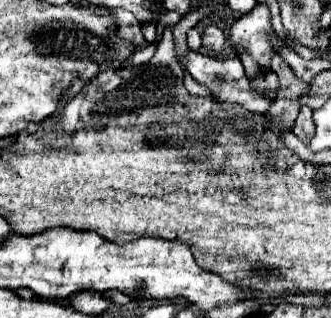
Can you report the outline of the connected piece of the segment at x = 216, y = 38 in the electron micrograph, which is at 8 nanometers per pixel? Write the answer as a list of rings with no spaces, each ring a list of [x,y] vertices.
[[[217,25],[205,27],[205,31],[203,31],[203,47],[211,49],[213,53],[219,53],[223,49],[223,45],[225,45],[223,31]]]

